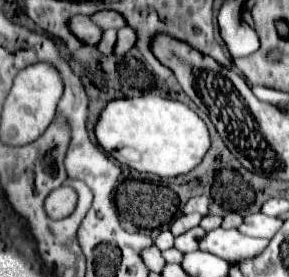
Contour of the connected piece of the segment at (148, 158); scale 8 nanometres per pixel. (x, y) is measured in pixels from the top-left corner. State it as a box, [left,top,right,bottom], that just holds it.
[95,93,209,178]

